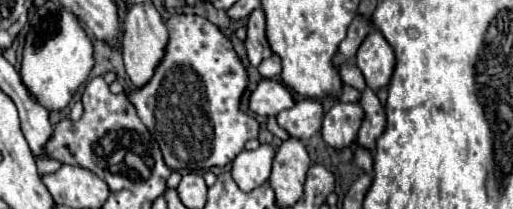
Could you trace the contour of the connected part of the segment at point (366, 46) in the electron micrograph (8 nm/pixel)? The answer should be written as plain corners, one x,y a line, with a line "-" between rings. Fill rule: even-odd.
379,30
367,34
357,50
355,64
363,72
365,82
373,92
389,84
395,66
395,54

